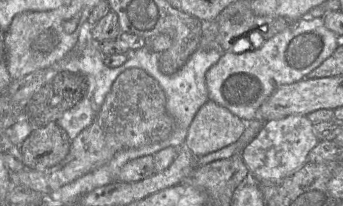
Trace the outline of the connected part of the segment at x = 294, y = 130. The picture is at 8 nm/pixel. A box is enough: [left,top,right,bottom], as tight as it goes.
[241,115,318,188]

